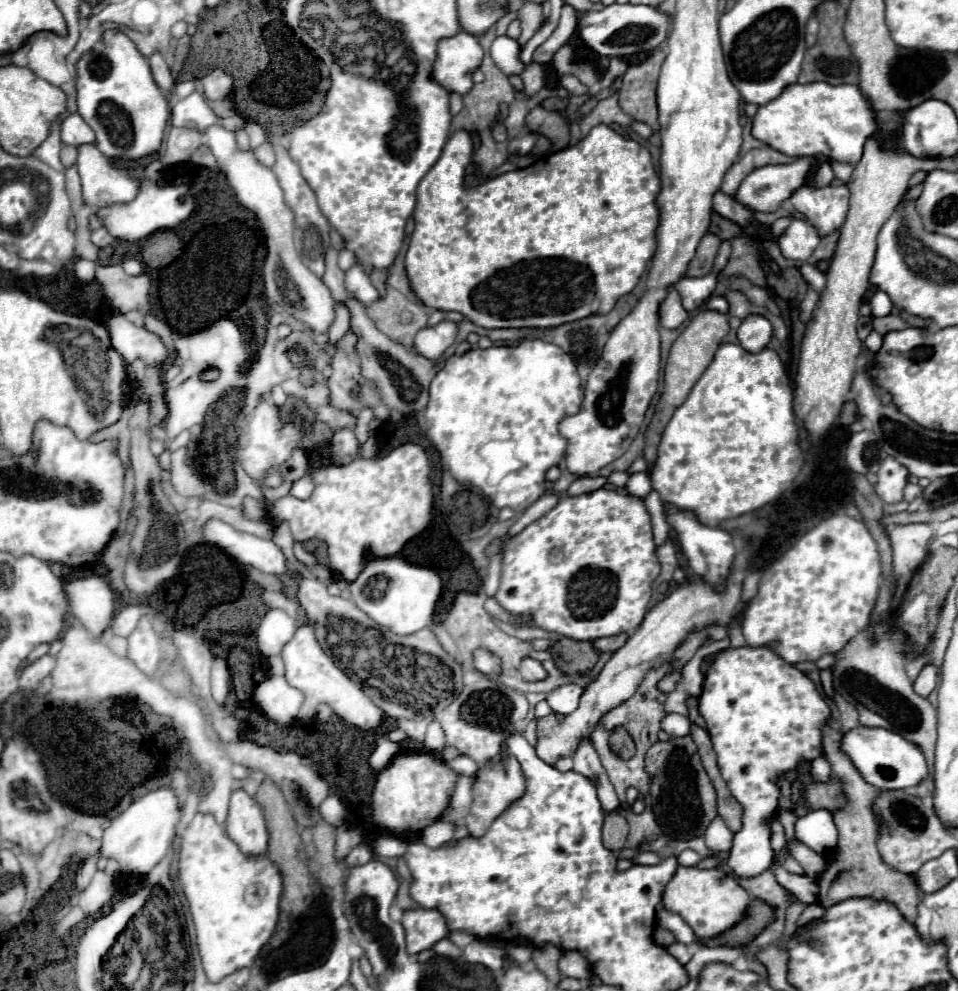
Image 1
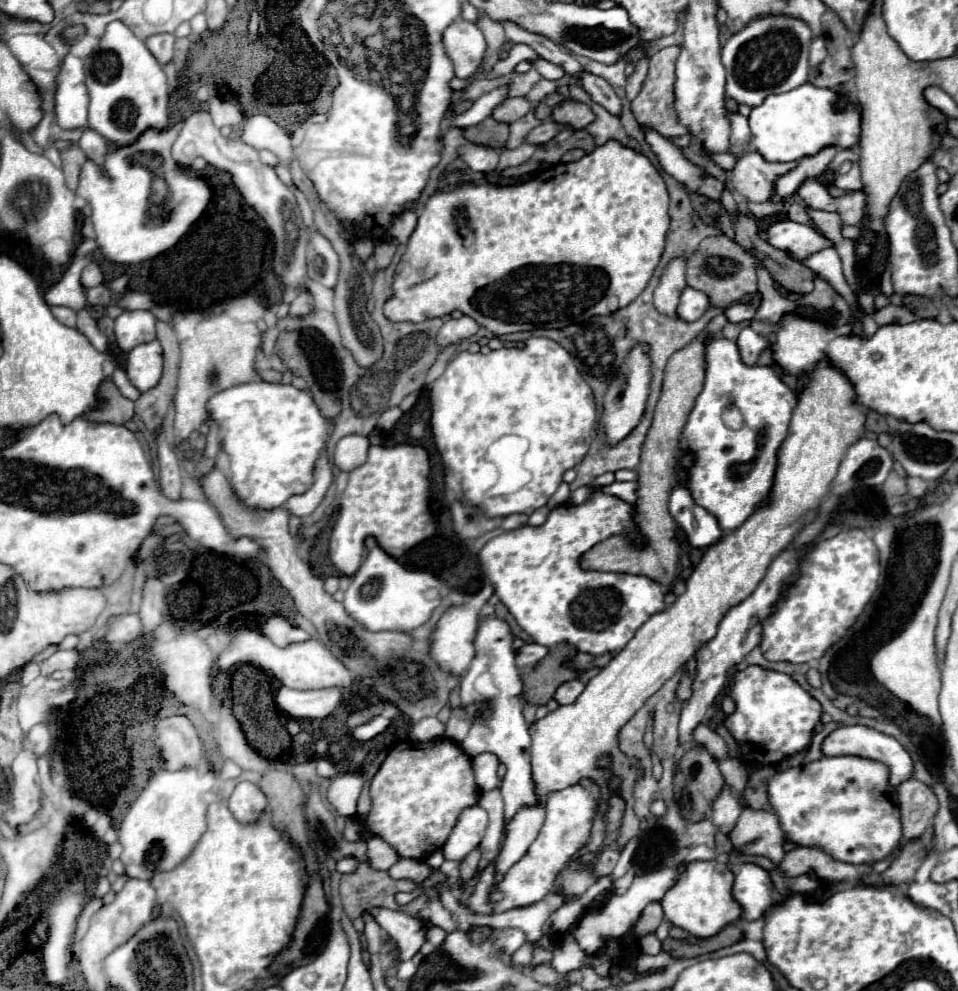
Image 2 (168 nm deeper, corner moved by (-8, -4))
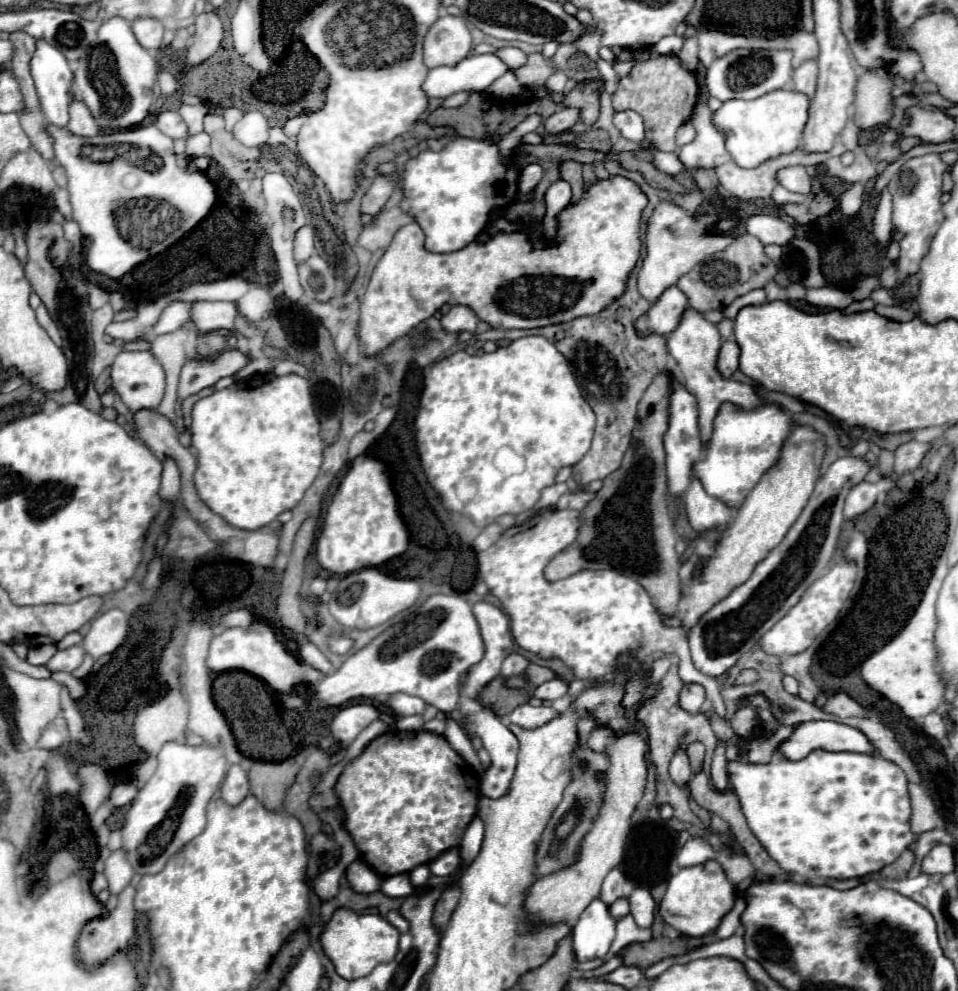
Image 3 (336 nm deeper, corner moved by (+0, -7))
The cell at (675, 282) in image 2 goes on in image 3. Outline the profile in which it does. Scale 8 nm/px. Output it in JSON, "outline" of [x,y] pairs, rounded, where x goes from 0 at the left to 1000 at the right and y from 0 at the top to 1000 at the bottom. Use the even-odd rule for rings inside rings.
{"outline":[[[690,203],[675,225],[675,241],[673,241],[673,261],[665,273],[665,292],[677,304],[686,304],[686,300],[700,288],[707,286],[711,277],[721,273],[730,263],[738,257],[755,253],[759,247],[765,245],[765,237],[738,237],[738,231],[748,225],[748,217],[721,217],[715,211],[707,209],[705,205]]]}

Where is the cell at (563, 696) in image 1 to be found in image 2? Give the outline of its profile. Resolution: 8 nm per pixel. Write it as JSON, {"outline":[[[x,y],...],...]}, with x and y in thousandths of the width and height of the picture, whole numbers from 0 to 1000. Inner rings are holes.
{"outline":[[[606,686],[590,688],[590,690],[584,692],[584,696],[579,698],[579,706],[581,706],[584,710],[598,710],[609,696],[611,696],[611,690],[609,690]]]}

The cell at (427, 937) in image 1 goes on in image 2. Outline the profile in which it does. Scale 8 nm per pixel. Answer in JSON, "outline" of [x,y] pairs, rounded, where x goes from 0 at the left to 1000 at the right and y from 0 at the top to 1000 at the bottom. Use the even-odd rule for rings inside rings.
{"outline":[[[394,916],[389,918],[389,924],[394,932],[406,942],[406,949],[410,949],[419,959],[419,969],[429,969],[446,949],[446,936],[442,928],[433,924],[406,916]]]}

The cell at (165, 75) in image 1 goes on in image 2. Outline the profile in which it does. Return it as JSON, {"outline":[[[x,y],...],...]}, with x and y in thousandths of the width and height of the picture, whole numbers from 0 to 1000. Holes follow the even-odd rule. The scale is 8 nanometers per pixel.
{"outline":[[[162,34],[162,36],[156,36],[151,40],[153,48],[158,50],[158,54],[164,59],[166,65],[176,65],[181,61],[181,54],[183,54],[183,36],[181,34]]]}

